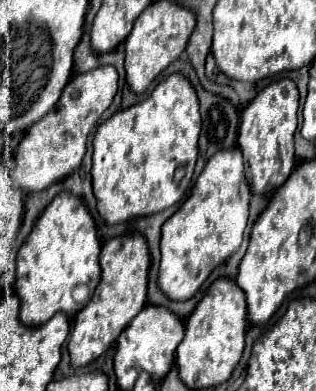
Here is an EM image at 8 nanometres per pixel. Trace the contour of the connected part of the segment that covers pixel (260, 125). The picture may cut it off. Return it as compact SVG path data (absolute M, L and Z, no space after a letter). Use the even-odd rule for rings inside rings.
M292 79L270 83L242 111L238 145L250 167L252 193L260 193L260 195L272 193L292 173L296 163L294 157L294 131L298 125L296 115L298 115L298 89Z

